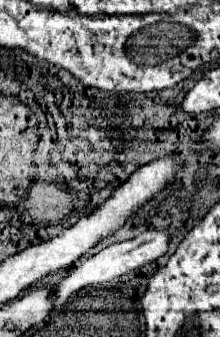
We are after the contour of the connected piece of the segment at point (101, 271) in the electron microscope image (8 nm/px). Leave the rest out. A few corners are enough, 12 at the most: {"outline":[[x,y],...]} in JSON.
{"outline":[[166,230],[106,246],[50,292],[64,304],[84,286],[132,272],[168,250]]}

